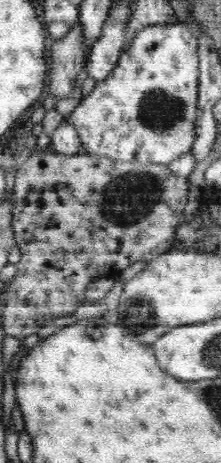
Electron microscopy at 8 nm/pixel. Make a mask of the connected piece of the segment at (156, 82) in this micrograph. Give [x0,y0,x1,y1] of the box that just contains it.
[62,22,199,165]

